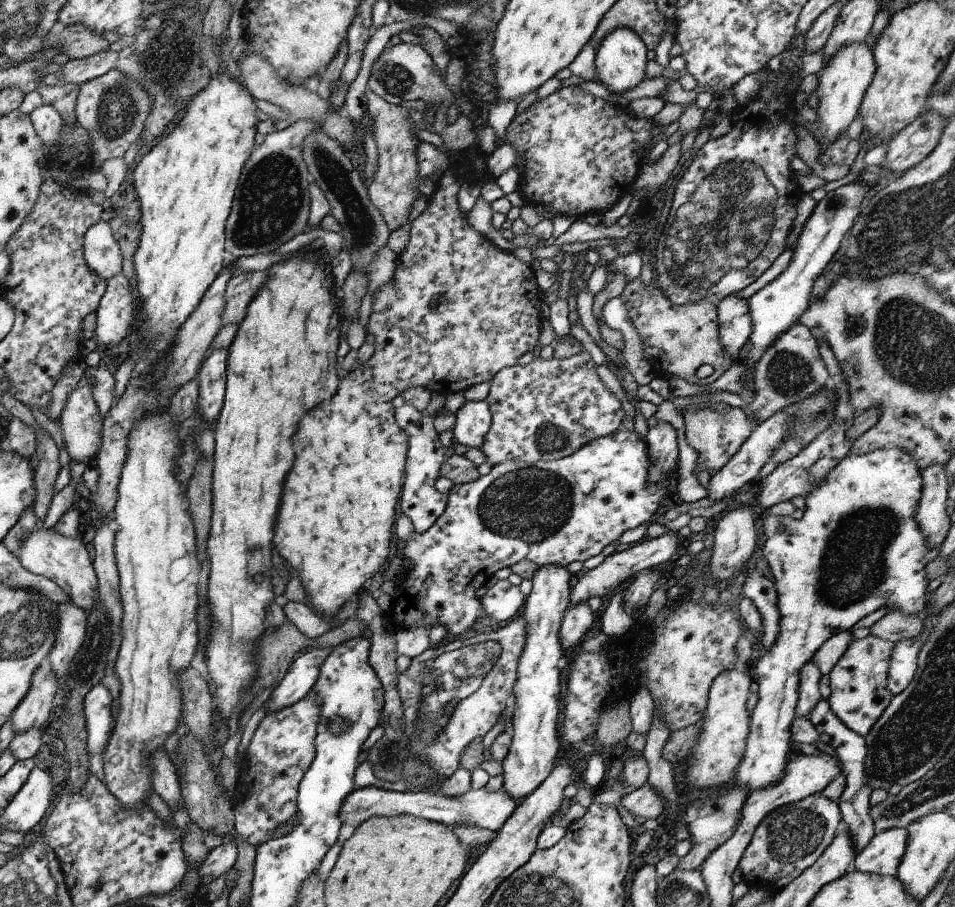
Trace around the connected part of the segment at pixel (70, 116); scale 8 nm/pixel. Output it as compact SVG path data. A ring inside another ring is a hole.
M40 83L35 91L41 96L43 106L52 106L57 111L64 125L75 125L74 107L79 85L67 83L49 86Z

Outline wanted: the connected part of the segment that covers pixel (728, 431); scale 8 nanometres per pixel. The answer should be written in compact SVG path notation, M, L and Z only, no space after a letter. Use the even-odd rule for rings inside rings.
M730 407L727 414L719 414L709 408L694 410L690 408L683 415L685 442L697 451L693 474L699 470L707 470L710 476L723 467L728 458L739 448L747 435L755 428L754 419L740 409Z

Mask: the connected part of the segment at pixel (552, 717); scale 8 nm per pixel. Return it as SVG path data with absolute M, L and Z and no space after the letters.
M546 564L538 567L530 578L532 587L526 596L522 616L525 619L525 644L518 660L516 668L516 681L513 686L514 711L510 720L510 747L505 758L502 760L502 790L506 792L514 801L525 798L532 790L545 780L551 767L559 756L560 739L557 737L557 704L556 696L559 692L559 668L563 664L563 652L558 643L558 628L564 613L569 606L569 573L565 567L559 565Z

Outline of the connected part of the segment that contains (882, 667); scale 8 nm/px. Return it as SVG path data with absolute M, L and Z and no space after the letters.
M868 634L852 640L843 651L841 658L828 672L829 696L826 698L831 712L853 732L864 737L867 731L892 699L887 688L888 662L895 643Z

